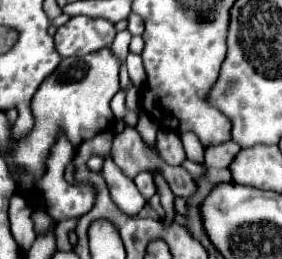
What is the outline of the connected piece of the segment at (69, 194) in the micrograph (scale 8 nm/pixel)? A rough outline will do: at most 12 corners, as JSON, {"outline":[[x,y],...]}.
{"outline":[[59,136],[37,180],[57,222],[79,218],[95,200],[91,184],[69,184],[71,144]]}

